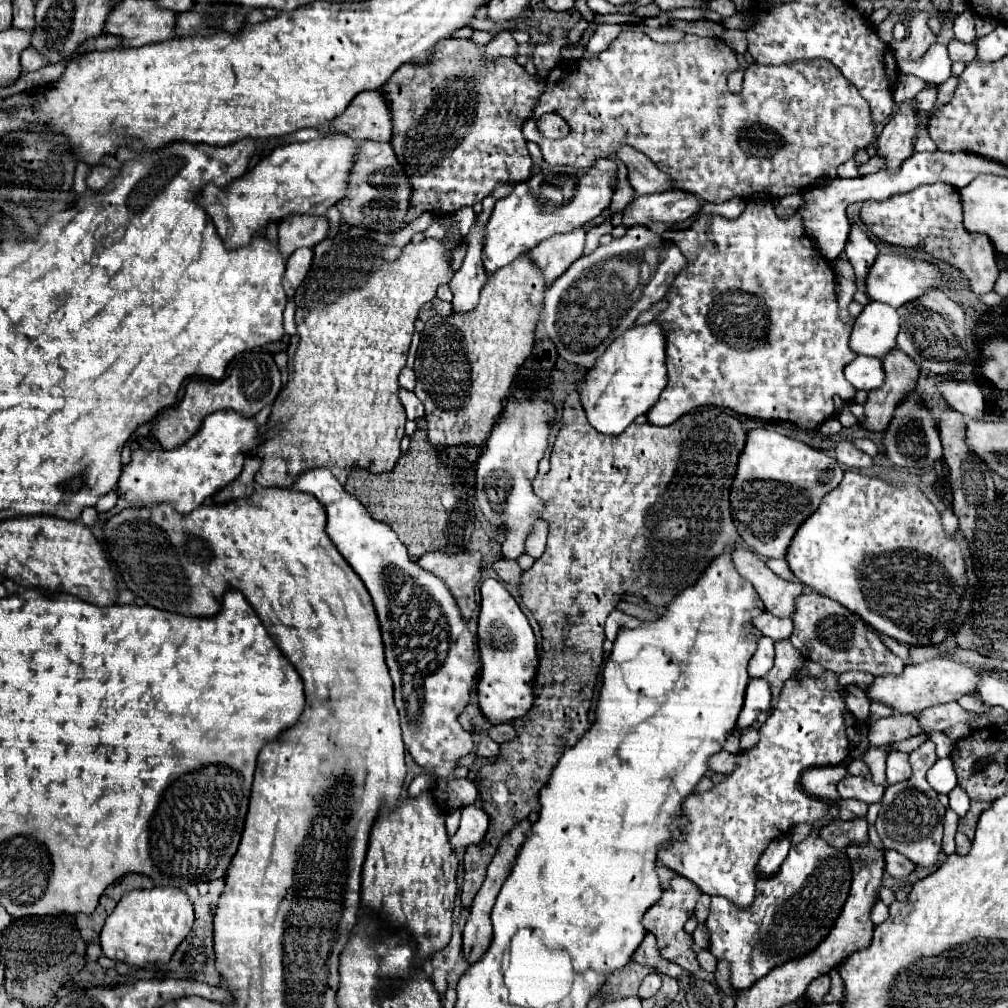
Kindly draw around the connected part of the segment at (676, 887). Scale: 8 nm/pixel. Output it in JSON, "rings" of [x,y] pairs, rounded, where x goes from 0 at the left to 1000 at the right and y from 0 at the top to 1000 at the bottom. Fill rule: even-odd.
{"rings":[[[652,858],[652,866],[656,870],[656,876],[660,878],[660,886],[658,886],[656,894],[652,894],[652,898],[648,898],[648,902],[644,902],[644,906],[640,906],[638,918],[640,918],[640,922],[644,926],[648,926],[652,930],[652,938],[654,938],[656,945],[664,953],[673,956],[684,965],[688,966],[694,961],[694,957],[691,953],[689,943],[686,941],[688,930],[678,924],[678,918],[680,918],[682,912],[686,912],[688,902],[689,902],[689,898],[691,898],[691,894],[693,894],[693,890],[697,886],[695,886],[695,882],[689,876],[682,874],[682,870],[672,868],[670,864],[666,864],[660,858]]]}

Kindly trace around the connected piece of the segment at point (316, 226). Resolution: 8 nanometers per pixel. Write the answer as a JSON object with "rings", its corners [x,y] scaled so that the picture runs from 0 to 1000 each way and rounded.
{"rings":[[[297,213],[277,219],[277,249],[287,255],[297,245],[311,245],[326,233],[326,217],[314,213]]]}

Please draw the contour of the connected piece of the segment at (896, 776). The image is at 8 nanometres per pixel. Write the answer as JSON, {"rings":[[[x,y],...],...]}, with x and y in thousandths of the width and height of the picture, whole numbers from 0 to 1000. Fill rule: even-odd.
{"rings":[[[884,745],[880,749],[880,779],[900,775],[906,769],[906,763],[902,759],[902,749]]]}

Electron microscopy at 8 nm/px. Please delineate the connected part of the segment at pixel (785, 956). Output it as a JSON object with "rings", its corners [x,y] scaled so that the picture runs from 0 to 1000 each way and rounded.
{"rings":[[[805,826],[795,836],[787,838],[783,842],[781,854],[775,858],[775,862],[767,870],[755,870],[753,872],[753,888],[745,902],[731,902],[725,894],[719,890],[707,890],[705,892],[705,904],[699,914],[703,922],[703,943],[709,947],[709,951],[721,951],[725,959],[723,975],[729,985],[743,981],[749,973],[759,969],[769,959],[795,951],[803,947],[807,941],[813,939],[813,936],[818,934],[818,930],[824,926],[838,894],[844,882],[844,856],[838,844],[824,842],[811,826]]]}

